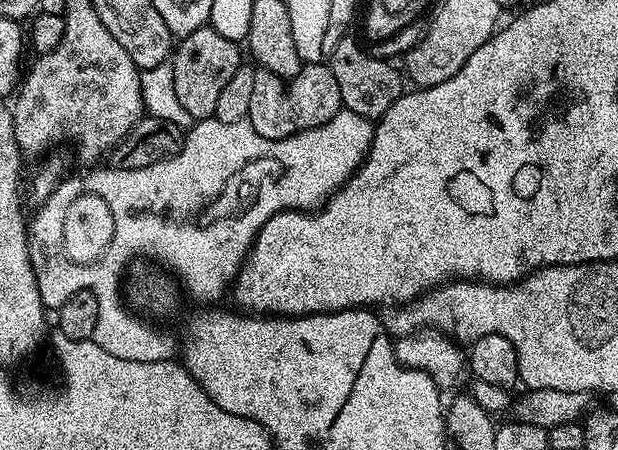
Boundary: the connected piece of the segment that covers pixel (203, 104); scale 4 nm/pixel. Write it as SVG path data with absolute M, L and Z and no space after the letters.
M209 26L192 30L192 34L177 41L172 52L173 81L180 105L188 110L194 122L213 117L216 101L220 98L225 84L244 62L244 56L238 53L238 48L235 41L224 38L224 34L216 34L216 30Z

